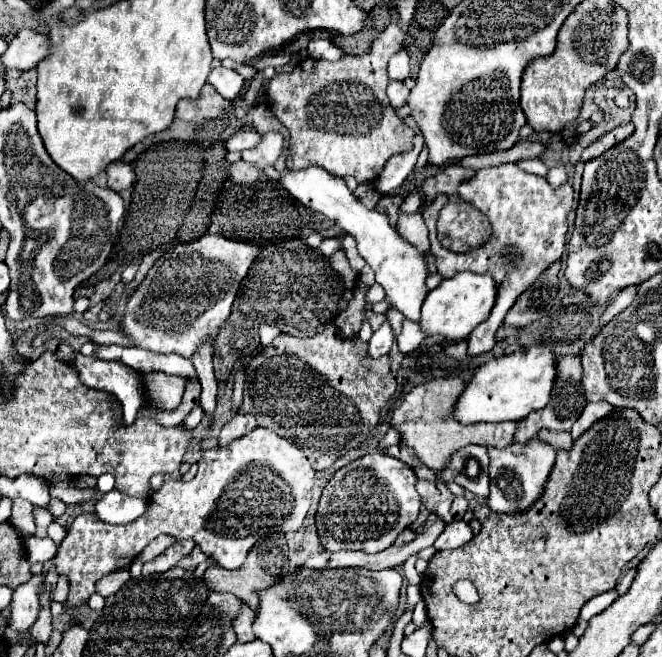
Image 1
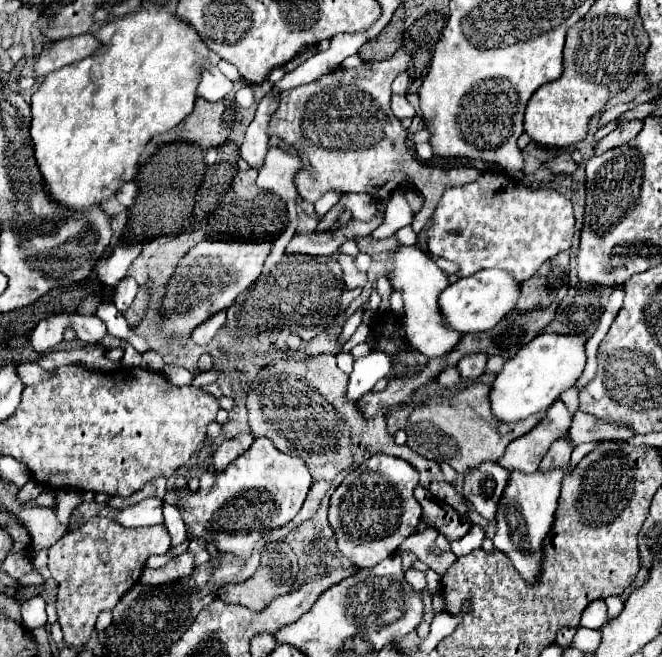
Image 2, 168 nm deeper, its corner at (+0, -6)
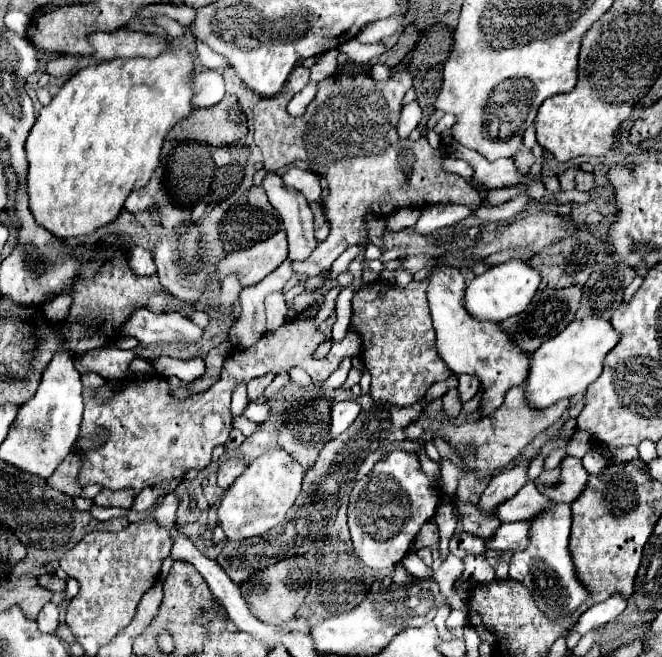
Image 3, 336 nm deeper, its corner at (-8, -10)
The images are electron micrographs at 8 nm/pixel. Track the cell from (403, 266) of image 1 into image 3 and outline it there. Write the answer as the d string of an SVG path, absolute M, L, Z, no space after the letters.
M435 266L429 274L429 306L437 332L437 352L449 364L453 374L473 374L481 382L481 416L489 416L495 412L505 398L505 392L513 386L523 386L525 376L529 376L529 358L517 344L509 332L501 328L501 324L473 320L469 316L463 296L465 296L465 280L457 268L451 266Z

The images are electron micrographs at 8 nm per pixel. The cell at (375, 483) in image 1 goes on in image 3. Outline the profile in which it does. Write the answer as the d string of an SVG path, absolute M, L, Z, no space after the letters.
M393 450L389 452L383 460L379 460L373 470L361 478L351 492L349 500L349 530L351 530L351 540L355 546L355 554L365 562L365 566L373 570L381 568L391 568L397 562L403 560L407 554L413 538L421 530L421 526L433 518L435 508L439 504L439 490L431 486L431 478L421 470L417 454L407 452L407 450Z

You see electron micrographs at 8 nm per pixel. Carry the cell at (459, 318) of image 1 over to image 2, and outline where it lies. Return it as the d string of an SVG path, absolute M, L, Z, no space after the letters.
M489 268L489 270L479 270L477 274L469 278L459 278L457 282L449 284L439 294L439 310L447 328L453 328L459 334L485 332L493 328L507 312L515 308L517 296L519 296L519 284L507 272L499 268Z

